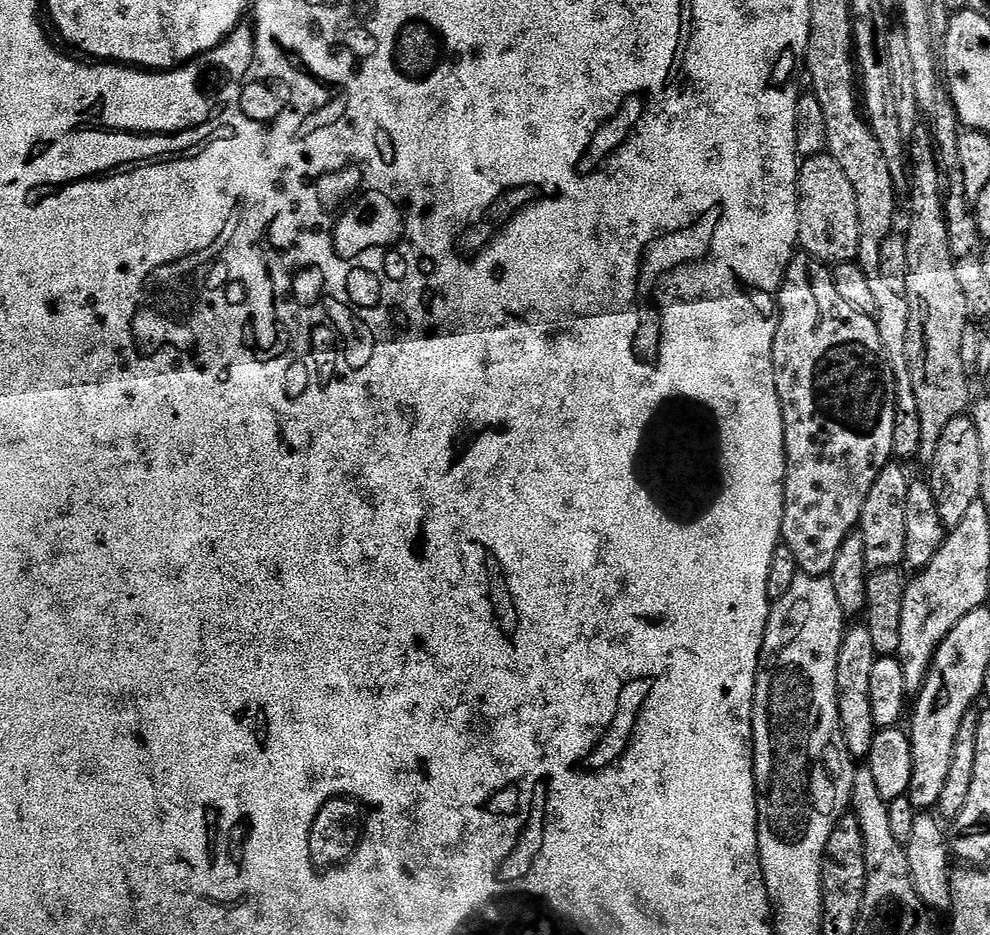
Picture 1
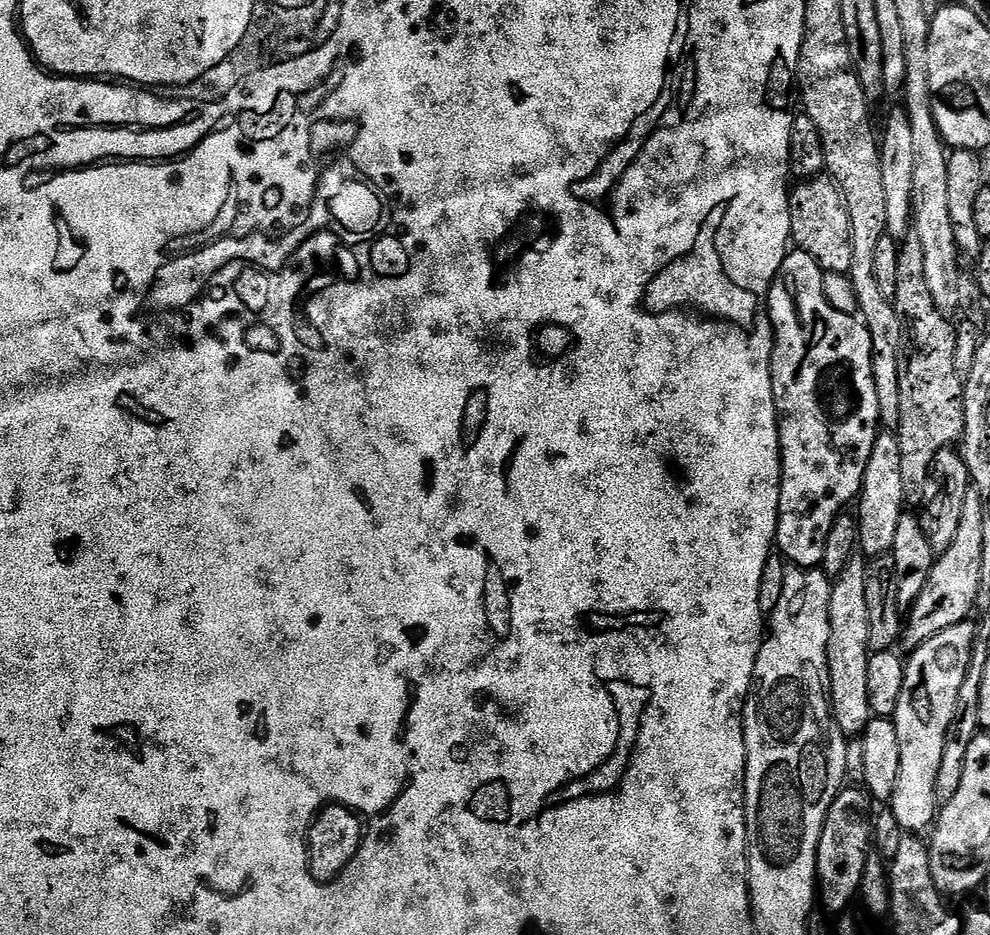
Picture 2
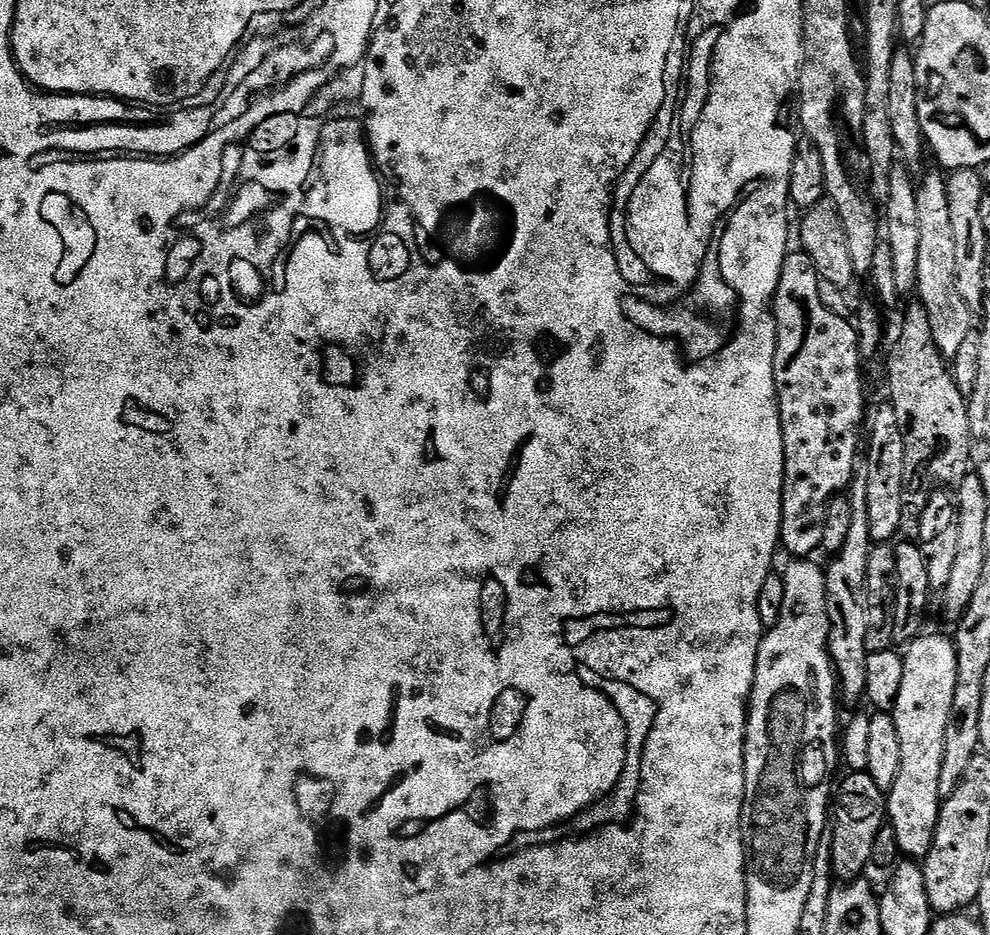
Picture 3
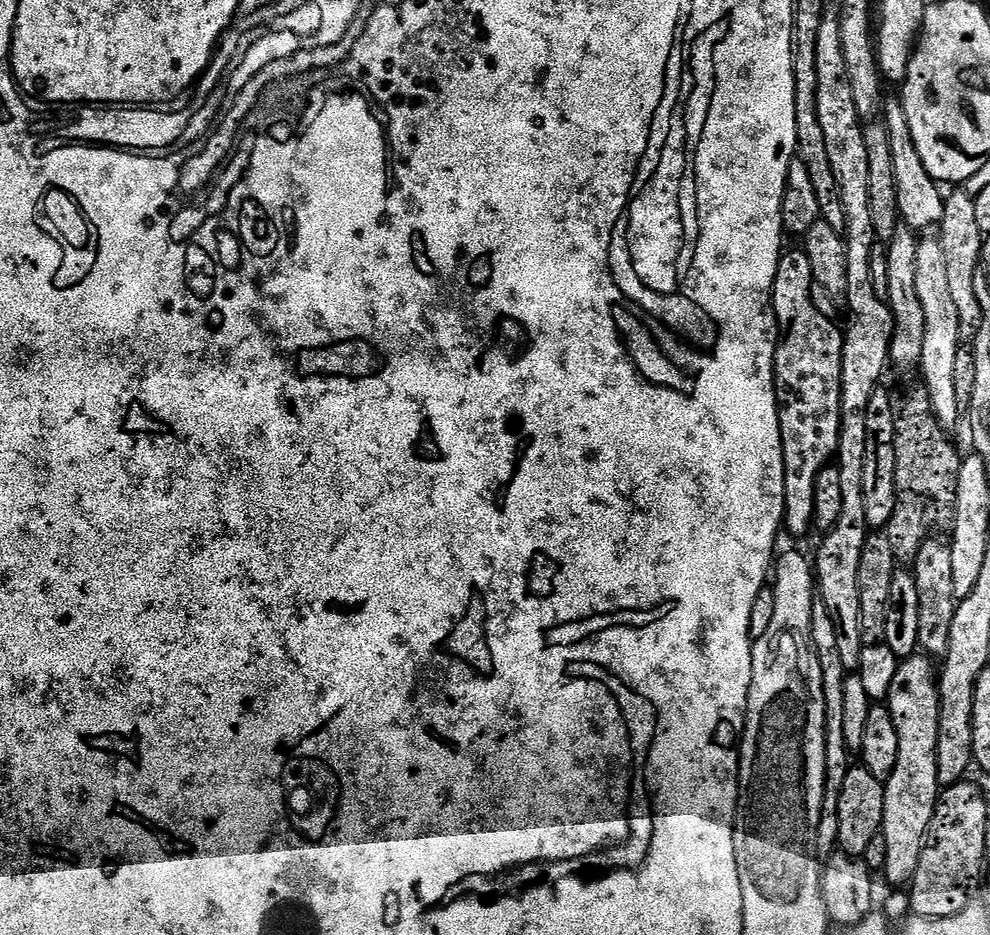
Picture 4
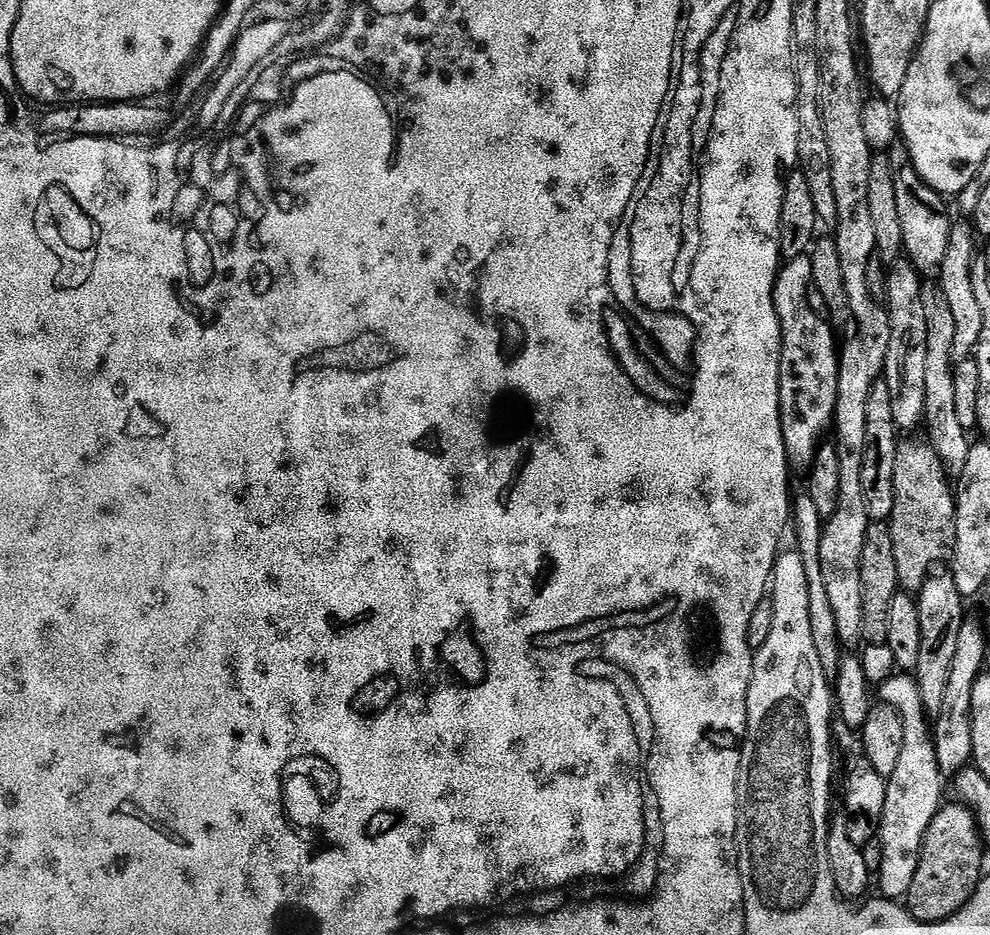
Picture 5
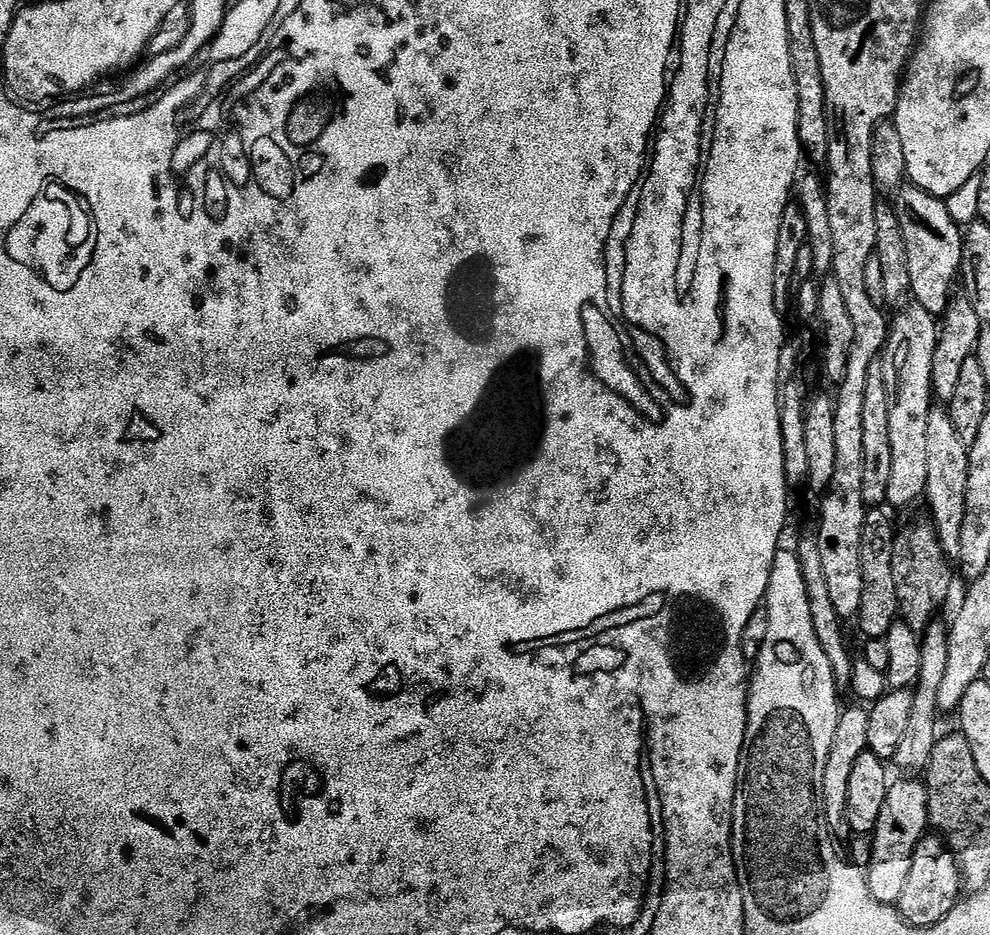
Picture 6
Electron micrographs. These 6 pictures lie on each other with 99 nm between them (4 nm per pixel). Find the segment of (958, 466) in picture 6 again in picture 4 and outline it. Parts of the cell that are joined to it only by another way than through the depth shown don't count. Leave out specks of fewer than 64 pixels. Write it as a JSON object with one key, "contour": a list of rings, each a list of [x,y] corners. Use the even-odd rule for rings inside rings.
{"contour":[[[928,234],[918,243],[918,262],[914,262],[918,285],[918,302],[922,302],[922,315],[926,317],[926,334],[922,342],[922,358],[918,365],[924,371],[924,384],[928,400],[932,403],[932,412],[936,415],[941,428],[952,430],[956,423],[961,423],[962,413],[958,410],[958,394],[954,391],[954,358],[958,358],[958,350],[962,346],[958,310],[954,307],[954,297],[950,295],[950,282],[946,279],[946,250],[942,250],[939,239]]]}

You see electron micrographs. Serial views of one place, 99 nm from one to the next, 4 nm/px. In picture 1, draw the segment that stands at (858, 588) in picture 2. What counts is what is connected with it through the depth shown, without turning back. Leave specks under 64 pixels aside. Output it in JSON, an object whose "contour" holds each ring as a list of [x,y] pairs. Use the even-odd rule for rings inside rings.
{"contour":[[[866,626],[859,627],[849,627],[844,633],[844,641],[838,654],[836,697],[840,729],[844,732],[849,754],[854,758],[867,758],[872,753],[878,731],[874,722],[874,710],[870,710],[870,673],[874,671],[874,662],[878,657],[874,650],[874,642],[870,639],[870,630]]]}

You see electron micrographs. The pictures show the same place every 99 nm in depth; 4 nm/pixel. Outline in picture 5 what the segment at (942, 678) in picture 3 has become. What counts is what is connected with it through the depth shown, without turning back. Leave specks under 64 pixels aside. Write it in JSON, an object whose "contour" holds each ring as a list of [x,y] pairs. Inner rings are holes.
{"contour":[[[908,674],[893,675],[892,679],[884,681],[882,691],[883,703],[900,711],[904,723],[904,741],[902,754],[898,757],[898,766],[894,766],[894,774],[887,777],[886,806],[880,819],[879,895],[883,899],[900,902],[907,897],[910,882],[914,882],[914,874],[920,861],[920,847],[930,822],[942,807],[940,795],[943,794],[944,788],[940,785],[942,773],[936,761],[936,751],[930,739],[930,726],[926,721],[915,679]]]}

